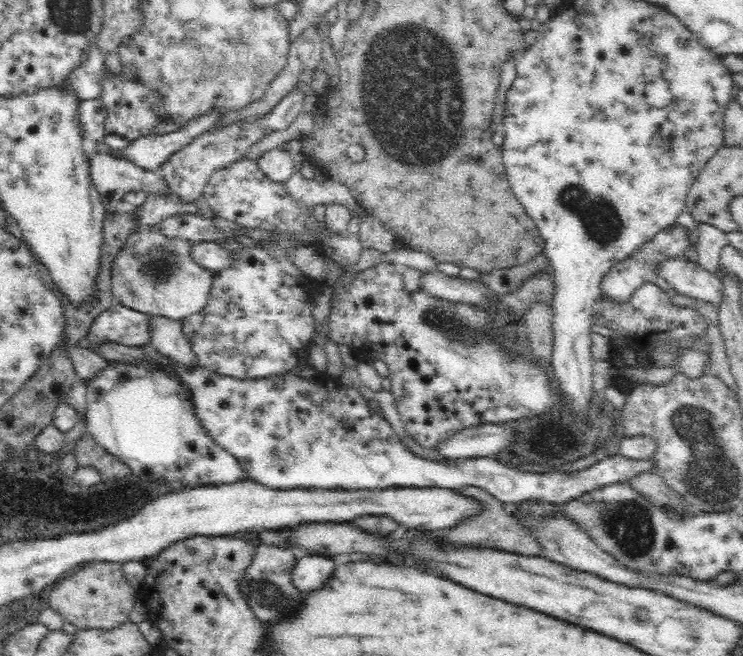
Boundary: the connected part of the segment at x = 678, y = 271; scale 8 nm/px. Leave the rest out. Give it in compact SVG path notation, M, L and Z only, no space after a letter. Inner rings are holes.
M682 259L672 260L660 266L660 276L666 278L673 288L672 293L694 297L700 302L712 304L720 309L724 304L724 282L717 275L708 274L692 262Z

